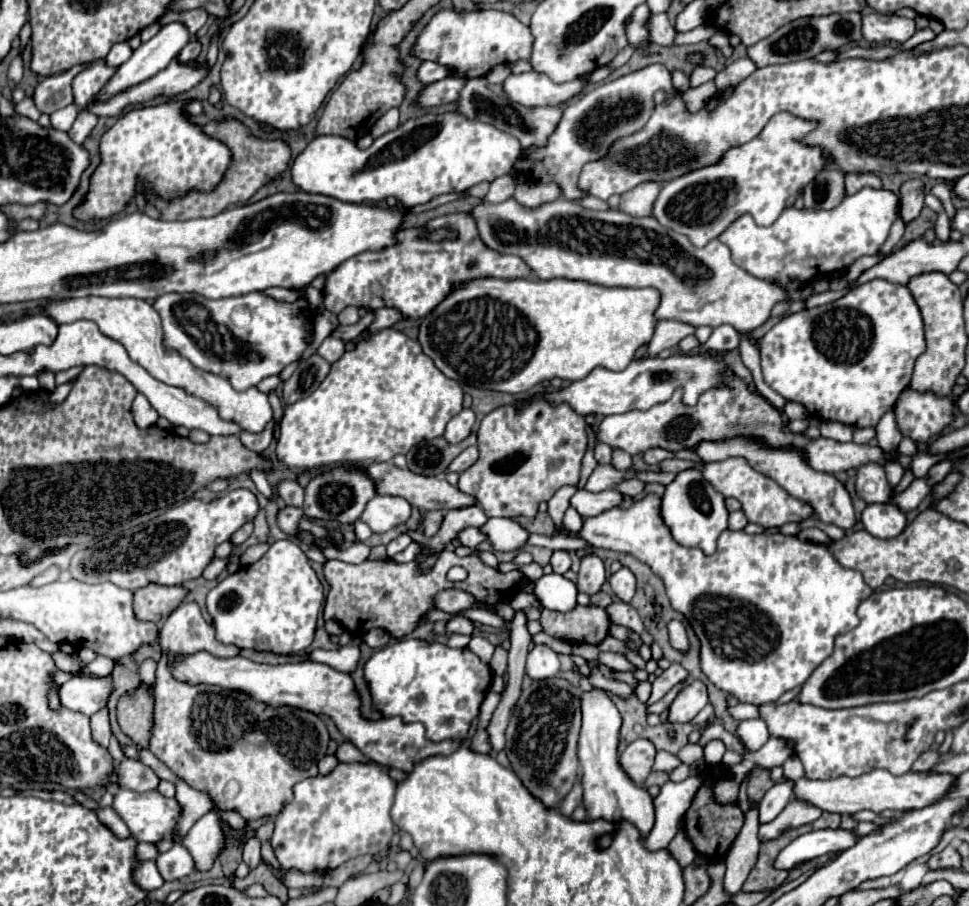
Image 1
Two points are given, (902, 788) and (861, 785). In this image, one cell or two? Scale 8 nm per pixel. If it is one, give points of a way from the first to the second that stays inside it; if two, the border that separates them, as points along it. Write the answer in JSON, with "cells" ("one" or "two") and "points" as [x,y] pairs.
{"cells":"one","points":[[882,792]]}

